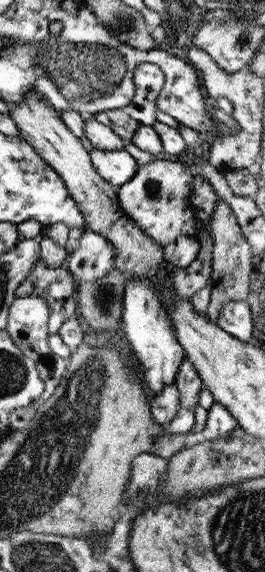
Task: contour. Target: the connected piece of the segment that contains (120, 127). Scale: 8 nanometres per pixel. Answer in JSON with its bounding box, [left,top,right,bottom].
[91,64,164,141]

